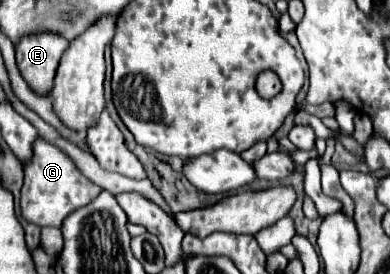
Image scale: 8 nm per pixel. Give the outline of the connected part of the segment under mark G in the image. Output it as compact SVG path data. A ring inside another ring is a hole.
M43 138L33 142L33 156L25 162L25 184L21 188L21 214L25 220L37 226L57 226L61 228L63 220L73 212L83 208L89 200L97 198L101 188L85 178L75 162L55 144L49 144Z

